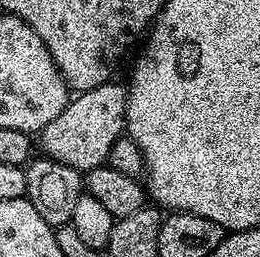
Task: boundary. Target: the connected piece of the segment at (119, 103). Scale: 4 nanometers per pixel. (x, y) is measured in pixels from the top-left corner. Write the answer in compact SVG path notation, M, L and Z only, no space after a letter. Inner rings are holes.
M109 82L94 90L73 95L68 104L38 133L38 148L49 160L57 160L86 174L107 165L110 150L126 132L124 111L128 108L128 94L123 83Z

